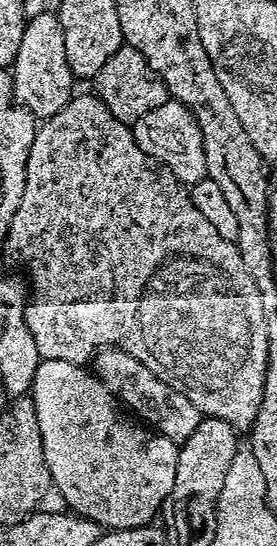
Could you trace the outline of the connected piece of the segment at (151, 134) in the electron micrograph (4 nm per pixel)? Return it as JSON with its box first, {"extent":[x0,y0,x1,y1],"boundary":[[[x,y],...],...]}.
{"extent":[132,98,207,186],"boundary":[[[170,98],[164,106],[148,110],[148,114],[133,121],[132,133],[136,146],[144,150],[144,154],[153,156],[181,184],[189,186],[207,179],[202,135],[194,116],[179,100]]]}

